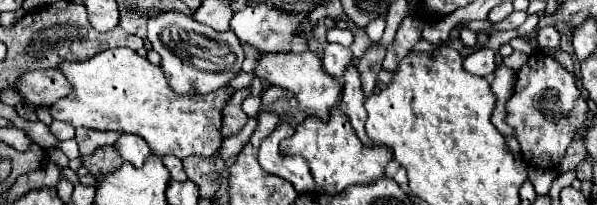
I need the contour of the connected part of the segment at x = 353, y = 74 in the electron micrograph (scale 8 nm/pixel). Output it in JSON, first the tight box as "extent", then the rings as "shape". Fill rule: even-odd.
{"extent":[339,65,377,147],"shape":[[[353,65],[343,75],[343,83],[345,83],[343,85],[343,99],[339,103],[339,109],[349,117],[357,137],[361,139],[361,143],[367,145],[367,147],[375,147],[377,143],[371,137],[367,137],[367,133],[365,133],[365,121],[367,121],[367,111],[363,107],[365,95],[361,91],[359,73],[357,73],[357,69]]]}

